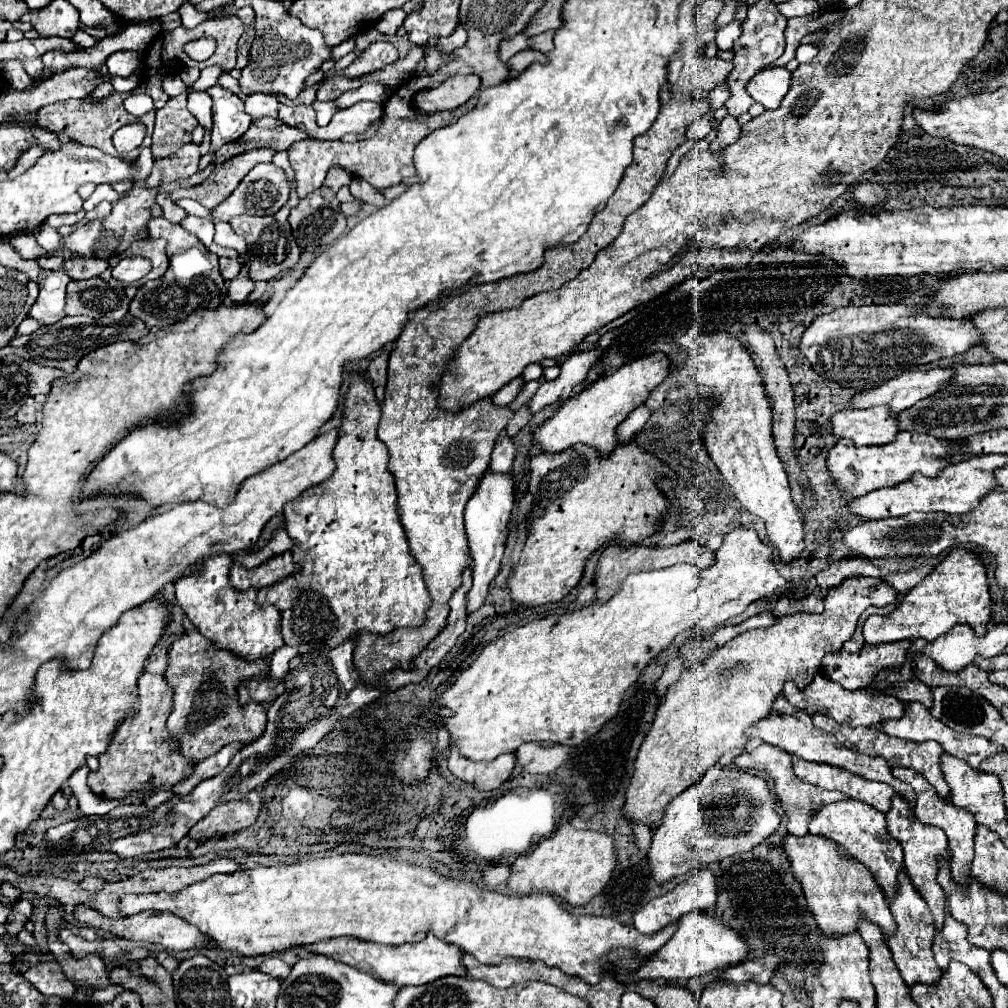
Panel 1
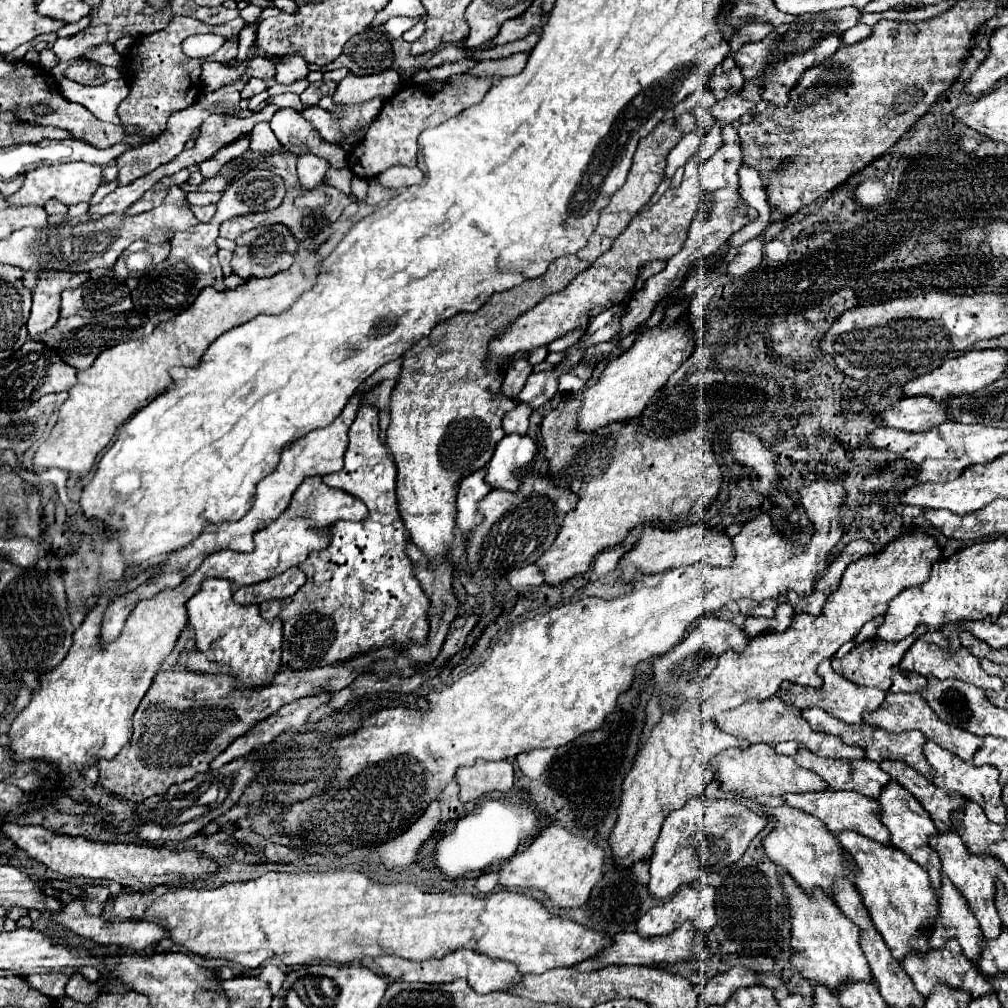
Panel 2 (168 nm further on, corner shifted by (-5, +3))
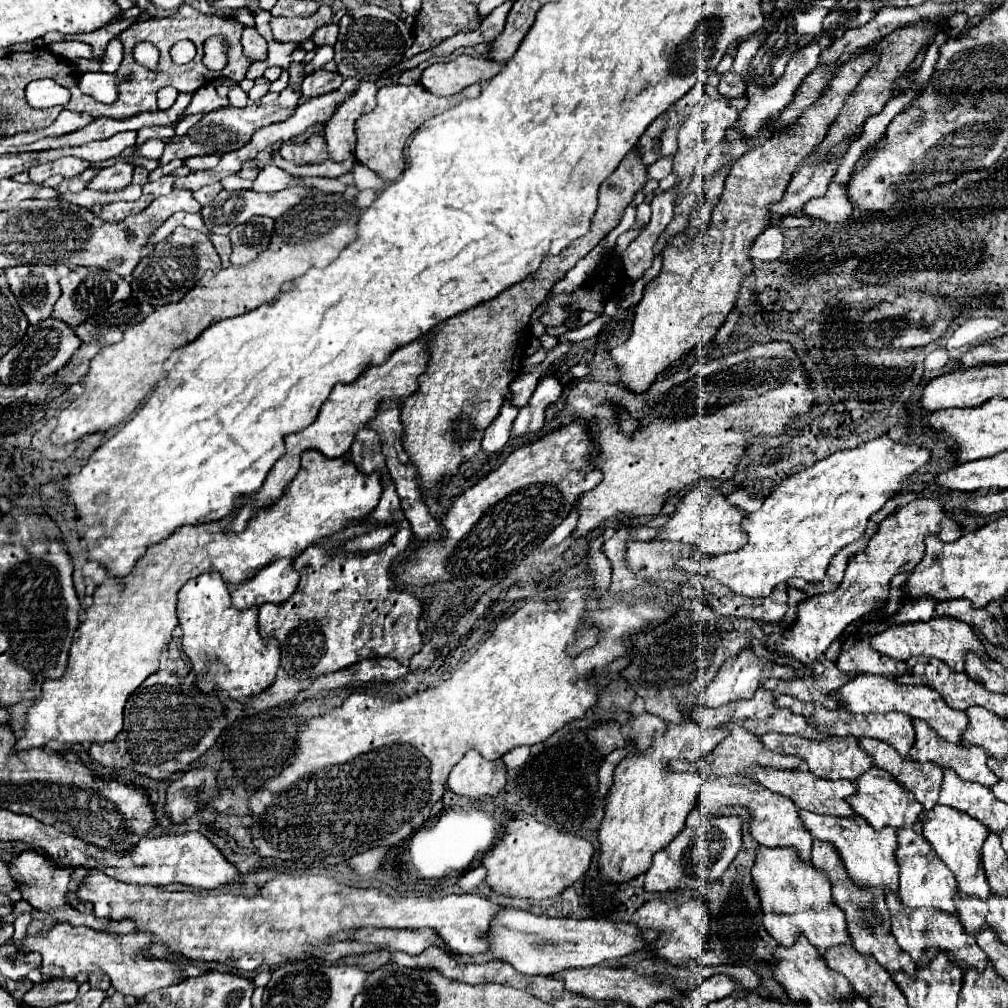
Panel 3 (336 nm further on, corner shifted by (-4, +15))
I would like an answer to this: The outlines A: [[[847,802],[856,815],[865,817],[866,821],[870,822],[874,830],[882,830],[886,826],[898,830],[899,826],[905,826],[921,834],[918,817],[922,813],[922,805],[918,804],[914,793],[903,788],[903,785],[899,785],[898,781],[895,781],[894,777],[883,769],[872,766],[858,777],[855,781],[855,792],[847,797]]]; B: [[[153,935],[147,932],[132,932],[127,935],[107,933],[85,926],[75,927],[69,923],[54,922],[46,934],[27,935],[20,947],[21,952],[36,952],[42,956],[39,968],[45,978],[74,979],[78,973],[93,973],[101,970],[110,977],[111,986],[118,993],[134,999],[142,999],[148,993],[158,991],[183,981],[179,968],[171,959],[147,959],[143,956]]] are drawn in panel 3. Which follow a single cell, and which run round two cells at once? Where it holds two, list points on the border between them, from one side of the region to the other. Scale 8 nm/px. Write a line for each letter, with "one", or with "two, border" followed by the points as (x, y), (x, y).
A: one
B: one

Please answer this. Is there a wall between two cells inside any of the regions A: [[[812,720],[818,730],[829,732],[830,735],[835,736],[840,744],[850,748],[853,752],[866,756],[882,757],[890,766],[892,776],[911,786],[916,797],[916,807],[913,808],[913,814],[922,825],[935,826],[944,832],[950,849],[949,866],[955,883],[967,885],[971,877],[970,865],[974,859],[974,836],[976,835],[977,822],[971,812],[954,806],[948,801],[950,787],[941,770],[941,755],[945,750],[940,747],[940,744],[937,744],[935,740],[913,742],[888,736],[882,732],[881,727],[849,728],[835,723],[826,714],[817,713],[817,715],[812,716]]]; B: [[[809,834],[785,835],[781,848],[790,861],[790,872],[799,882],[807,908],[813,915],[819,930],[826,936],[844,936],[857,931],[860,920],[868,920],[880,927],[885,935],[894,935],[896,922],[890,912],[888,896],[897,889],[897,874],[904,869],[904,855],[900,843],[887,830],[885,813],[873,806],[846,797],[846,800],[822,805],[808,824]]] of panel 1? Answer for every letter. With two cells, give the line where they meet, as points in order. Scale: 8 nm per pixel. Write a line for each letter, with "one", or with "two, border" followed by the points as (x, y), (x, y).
A: two, border (891, 769), (894, 766), (910, 767), (927, 781), (939, 797), (947, 800)
B: two, border (809, 833), (828, 837), (850, 855), (858, 859), (887, 894)

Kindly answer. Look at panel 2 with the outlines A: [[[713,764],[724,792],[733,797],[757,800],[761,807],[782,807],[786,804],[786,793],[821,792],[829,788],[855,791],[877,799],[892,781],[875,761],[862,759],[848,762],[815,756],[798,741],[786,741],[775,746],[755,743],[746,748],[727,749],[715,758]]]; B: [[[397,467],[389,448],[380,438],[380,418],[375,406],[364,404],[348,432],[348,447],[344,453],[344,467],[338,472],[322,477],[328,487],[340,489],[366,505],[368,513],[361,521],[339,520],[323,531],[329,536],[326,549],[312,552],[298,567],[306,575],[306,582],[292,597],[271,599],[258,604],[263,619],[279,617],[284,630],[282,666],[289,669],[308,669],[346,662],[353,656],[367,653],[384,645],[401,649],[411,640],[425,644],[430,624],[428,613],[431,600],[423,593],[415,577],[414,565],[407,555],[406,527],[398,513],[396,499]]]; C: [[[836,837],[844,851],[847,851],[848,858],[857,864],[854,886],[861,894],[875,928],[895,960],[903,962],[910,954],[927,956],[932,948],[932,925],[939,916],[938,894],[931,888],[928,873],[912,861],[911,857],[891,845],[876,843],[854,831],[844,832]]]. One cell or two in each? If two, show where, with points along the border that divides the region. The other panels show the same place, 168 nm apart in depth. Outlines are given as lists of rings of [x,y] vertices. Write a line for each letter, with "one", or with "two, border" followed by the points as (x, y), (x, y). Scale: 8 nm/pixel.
A: two, border (774, 746), (778, 752), (789, 756), (799, 766), (808, 768), (820, 776), (829, 787)
B: one
C: one

